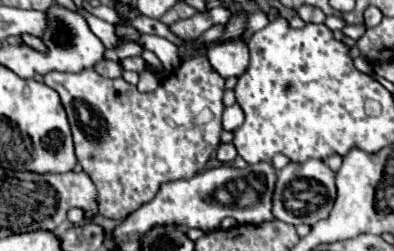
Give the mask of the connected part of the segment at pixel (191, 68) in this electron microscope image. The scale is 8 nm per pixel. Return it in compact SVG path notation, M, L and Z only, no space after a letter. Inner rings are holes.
M204 48L192 52L188 60L182 60L180 68L174 74L170 74L170 78L162 80L160 86L150 94L138 92L136 86L128 84L122 76L114 80L102 78L92 68L82 70L78 74L52 72L44 76L44 84L48 84L60 94L60 100L66 108L72 126L78 164L92 178L98 190L100 216L124 220L142 204L150 202L164 182L192 178L206 166L210 154L220 144L224 110L222 96L226 90L224 82L226 80L210 66Z

